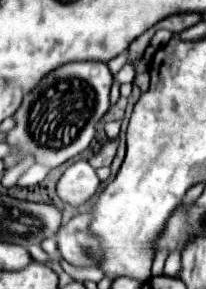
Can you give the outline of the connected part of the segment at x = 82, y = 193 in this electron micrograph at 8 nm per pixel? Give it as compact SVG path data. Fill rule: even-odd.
M76 161L60 177L56 185L56 193L64 203L72 207L80 207L94 197L98 187L100 187L100 179L92 169L92 165L88 161Z

